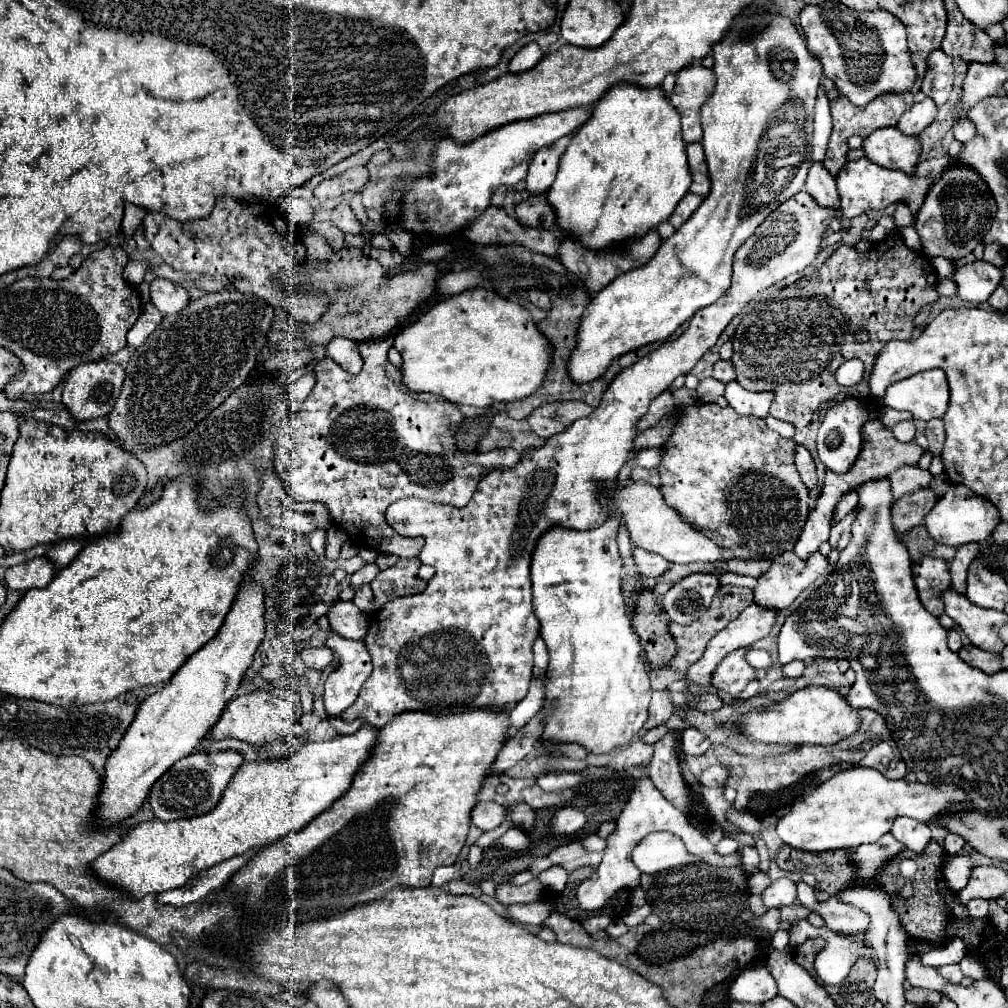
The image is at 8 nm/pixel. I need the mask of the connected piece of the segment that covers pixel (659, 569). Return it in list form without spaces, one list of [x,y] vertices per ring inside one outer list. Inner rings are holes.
[[[635,547],[635,563],[641,569],[641,573],[647,577],[659,577],[665,571],[669,571],[669,567],[671,567],[671,563],[667,563],[663,557],[643,551],[639,547]]]

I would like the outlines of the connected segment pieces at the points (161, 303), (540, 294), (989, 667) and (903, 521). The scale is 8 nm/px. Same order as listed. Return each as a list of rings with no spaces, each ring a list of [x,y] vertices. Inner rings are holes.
[[[155,279],[151,283],[151,303],[163,315],[171,315],[171,313],[181,311],[183,307],[187,307],[189,301],[191,301],[189,291],[177,283],[171,283],[169,279]]]
[[[529,291],[529,299],[535,307],[539,309],[549,309],[551,301],[549,301],[549,295],[545,291]]]
[[[963,645],[959,651],[959,657],[965,659],[965,663],[969,663],[989,675],[1001,671],[1001,653],[989,653],[975,645]]]
[[[923,489],[913,495],[903,495],[901,499],[897,499],[891,507],[891,515],[893,515],[891,521],[897,535],[907,533],[915,525],[921,525],[923,517],[931,511],[935,501],[937,501],[937,495],[931,489]]]

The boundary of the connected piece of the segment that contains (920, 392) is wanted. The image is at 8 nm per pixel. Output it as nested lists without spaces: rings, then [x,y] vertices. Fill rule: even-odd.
[[[941,369],[915,373],[887,389],[885,405],[909,411],[913,419],[941,417],[949,407],[949,383]]]

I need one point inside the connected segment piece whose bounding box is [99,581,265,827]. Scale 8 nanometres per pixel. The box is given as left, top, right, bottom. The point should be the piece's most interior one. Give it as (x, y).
(169, 725)

